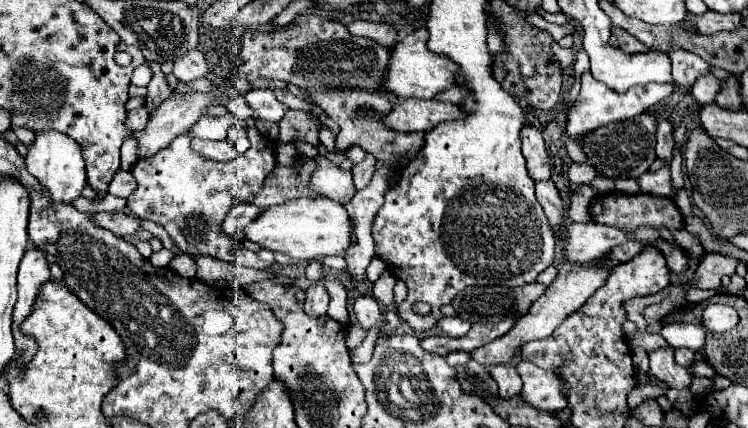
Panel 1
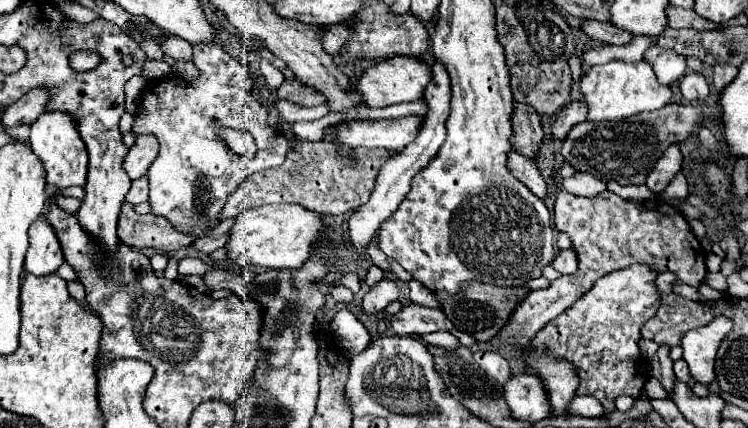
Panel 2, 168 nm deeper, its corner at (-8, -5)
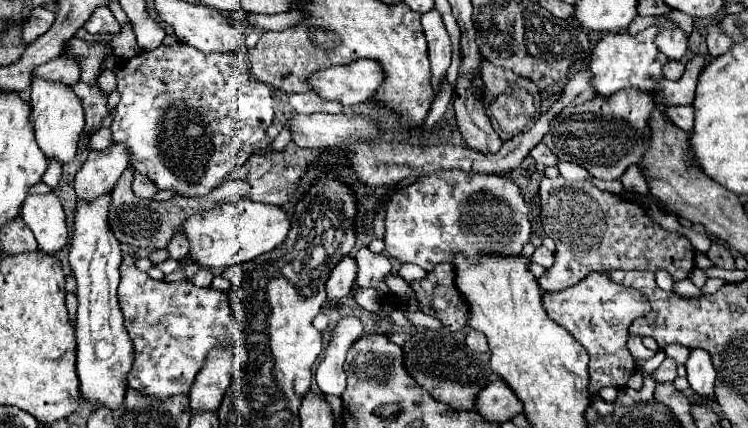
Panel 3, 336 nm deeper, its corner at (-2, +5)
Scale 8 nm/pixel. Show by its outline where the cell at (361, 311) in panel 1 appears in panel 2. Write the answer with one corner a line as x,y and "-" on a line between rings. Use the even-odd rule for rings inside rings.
382,278
380,282
376,282
364,296
362,308
368,314
382,314
384,308
400,298
400,288
396,284
396,280
390,278

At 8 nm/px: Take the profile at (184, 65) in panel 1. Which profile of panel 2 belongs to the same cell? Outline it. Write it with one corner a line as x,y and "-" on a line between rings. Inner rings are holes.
162,36
158,40
160,44
160,50
168,56
172,56
174,60
180,60
180,58
190,58
192,54
192,44
184,42
182,38
176,38
176,36

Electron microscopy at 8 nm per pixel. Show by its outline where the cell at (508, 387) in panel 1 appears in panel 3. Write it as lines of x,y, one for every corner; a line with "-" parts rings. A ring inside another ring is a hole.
470,330
466,334
466,346
470,350
474,350
474,352
480,352
480,354
488,354
490,352
490,348
486,344
486,336
482,332
478,332
478,330

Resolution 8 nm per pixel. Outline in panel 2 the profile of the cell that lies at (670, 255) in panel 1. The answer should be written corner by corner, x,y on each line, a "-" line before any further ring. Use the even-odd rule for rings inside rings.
560,190
554,202
554,226
572,240
572,250
578,256
578,270
570,276
556,278
544,290
532,290
516,306
510,322
500,330
490,344
528,344
546,322
554,320
566,308
570,308
592,284
608,272
624,270
630,264
646,264
654,272
672,272
688,286
698,288
706,276
706,250
692,234
686,218
662,198
646,200
642,204
624,202
612,192
602,192
594,198
574,196

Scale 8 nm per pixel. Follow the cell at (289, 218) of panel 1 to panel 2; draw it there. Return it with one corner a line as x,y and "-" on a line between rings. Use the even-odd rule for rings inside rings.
266,204
236,216
224,248
228,260
242,268
296,268
308,258
308,250
322,234
326,234
326,226
320,214
302,210
302,206
296,204

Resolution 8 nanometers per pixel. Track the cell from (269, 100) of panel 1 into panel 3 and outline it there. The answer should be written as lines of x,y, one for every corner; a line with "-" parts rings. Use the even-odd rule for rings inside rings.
314,92
290,94
290,106
292,106
298,114
314,114
314,112
338,114
338,112
342,112
342,104
338,104
336,100
322,100
322,98
320,98
318,94
314,94

